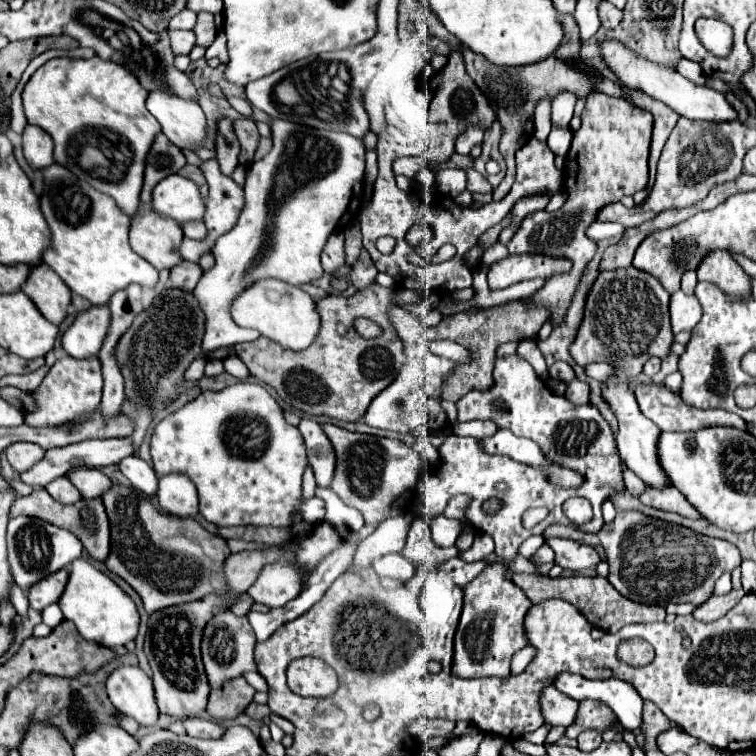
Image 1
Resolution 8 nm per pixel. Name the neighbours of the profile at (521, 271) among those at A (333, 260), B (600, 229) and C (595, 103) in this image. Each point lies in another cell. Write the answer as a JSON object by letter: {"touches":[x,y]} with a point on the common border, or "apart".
{"A":"apart","B":"apart","C":{"touches":[548,256]}}

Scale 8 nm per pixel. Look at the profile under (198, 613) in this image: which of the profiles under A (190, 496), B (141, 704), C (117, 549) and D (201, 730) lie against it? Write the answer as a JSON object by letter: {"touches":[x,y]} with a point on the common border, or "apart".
{"A":"apart","B":{"touches":[154,694]},"C":{"touches":[189,601]},"D":{"touches":[194,717]}}

